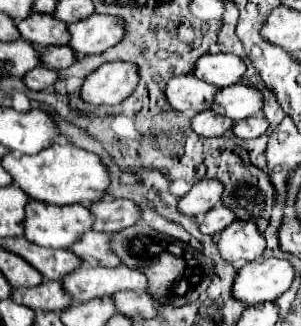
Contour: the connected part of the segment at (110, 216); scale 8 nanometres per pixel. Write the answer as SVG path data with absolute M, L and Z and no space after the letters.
M110 199L110 201L98 201L92 203L90 211L96 217L96 223L92 229L116 233L120 229L132 227L142 219L142 209L138 203L130 199Z

